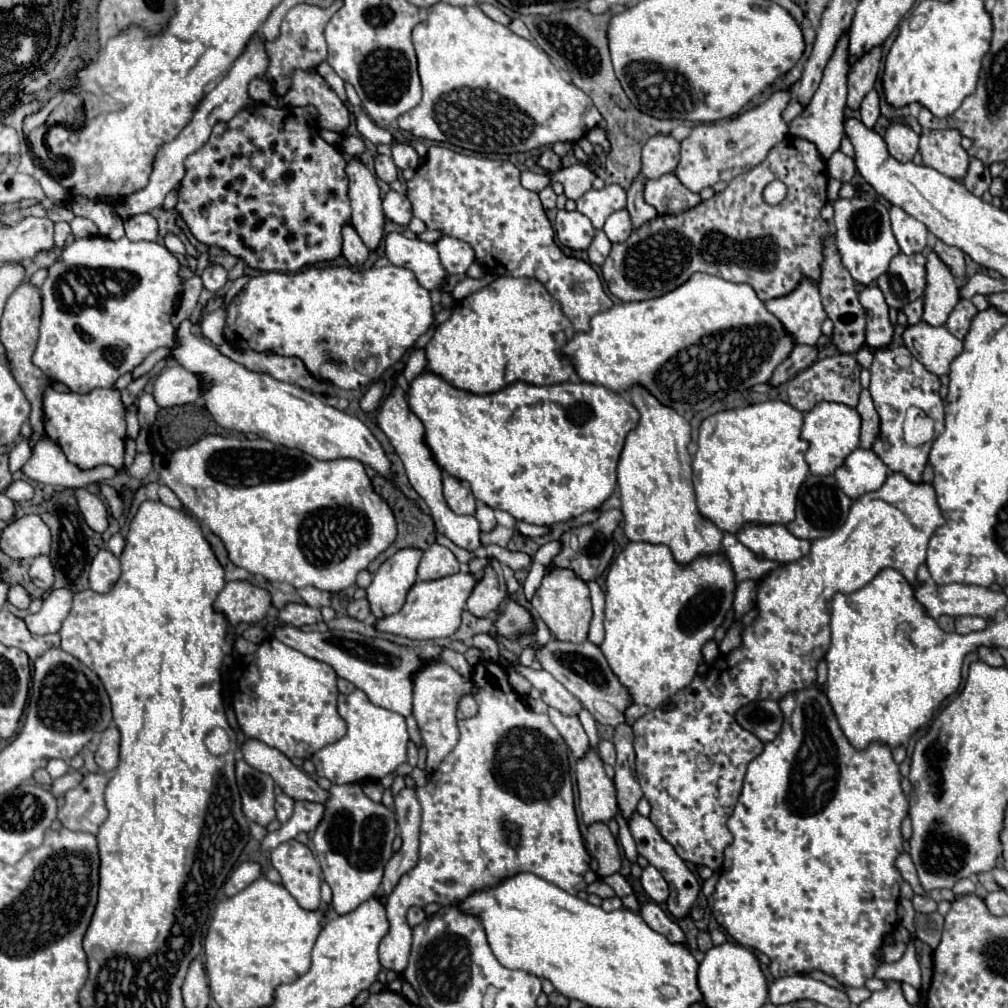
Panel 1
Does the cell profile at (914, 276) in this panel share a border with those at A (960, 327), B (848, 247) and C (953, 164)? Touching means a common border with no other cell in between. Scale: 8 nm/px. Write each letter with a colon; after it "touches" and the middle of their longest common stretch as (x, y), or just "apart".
A: apart
B: touches (887, 267)
C: apart

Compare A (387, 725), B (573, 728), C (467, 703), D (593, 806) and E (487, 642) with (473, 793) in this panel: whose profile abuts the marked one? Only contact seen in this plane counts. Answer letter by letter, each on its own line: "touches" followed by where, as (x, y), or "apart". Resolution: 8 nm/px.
A: apart
B: touches (560, 735)
C: touches (476, 710)
D: touches (576, 796)
E: touches (488, 659)

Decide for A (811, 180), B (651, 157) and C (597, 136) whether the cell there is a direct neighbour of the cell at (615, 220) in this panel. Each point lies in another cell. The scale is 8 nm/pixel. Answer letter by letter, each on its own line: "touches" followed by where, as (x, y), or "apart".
A: touches (624, 240)
B: apart
C: apart

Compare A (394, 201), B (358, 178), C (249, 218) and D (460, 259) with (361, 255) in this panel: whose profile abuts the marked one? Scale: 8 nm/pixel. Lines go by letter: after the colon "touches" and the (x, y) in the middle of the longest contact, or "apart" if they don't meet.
A: apart
B: touches (359, 236)
C: touches (341, 236)
D: apart

